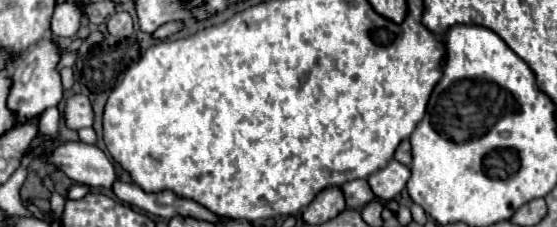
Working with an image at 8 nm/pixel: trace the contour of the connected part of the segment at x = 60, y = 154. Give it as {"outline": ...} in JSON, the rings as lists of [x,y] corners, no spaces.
{"outline":[[[65,142],[53,154],[49,154],[49,162],[79,184],[113,188],[117,182],[115,164],[105,156],[103,150],[85,142]]]}

